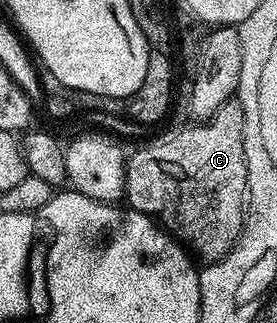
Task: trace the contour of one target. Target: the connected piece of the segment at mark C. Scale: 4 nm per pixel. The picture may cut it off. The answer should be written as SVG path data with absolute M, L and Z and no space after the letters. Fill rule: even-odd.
M231 98L224 106L220 106L220 110L213 112L210 119L191 125L191 128L182 128L171 136L158 136L143 148L129 153L124 196L127 201L130 199L129 207L133 211L153 218L195 257L203 256L203 261L213 262L230 253L242 235L242 225L248 211L248 170L244 150L246 119L242 105L237 99Z

